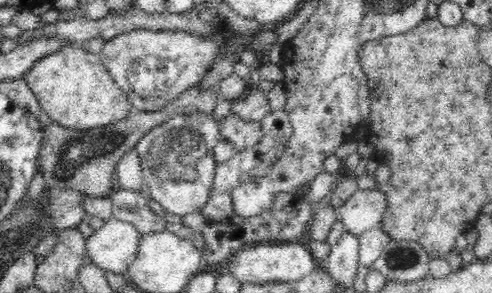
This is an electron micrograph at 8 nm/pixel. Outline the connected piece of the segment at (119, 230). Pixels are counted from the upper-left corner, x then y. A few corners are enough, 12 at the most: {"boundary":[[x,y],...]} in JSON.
{"boundary":[[111,218],[85,239],[106,272],[126,274],[142,234]]}

